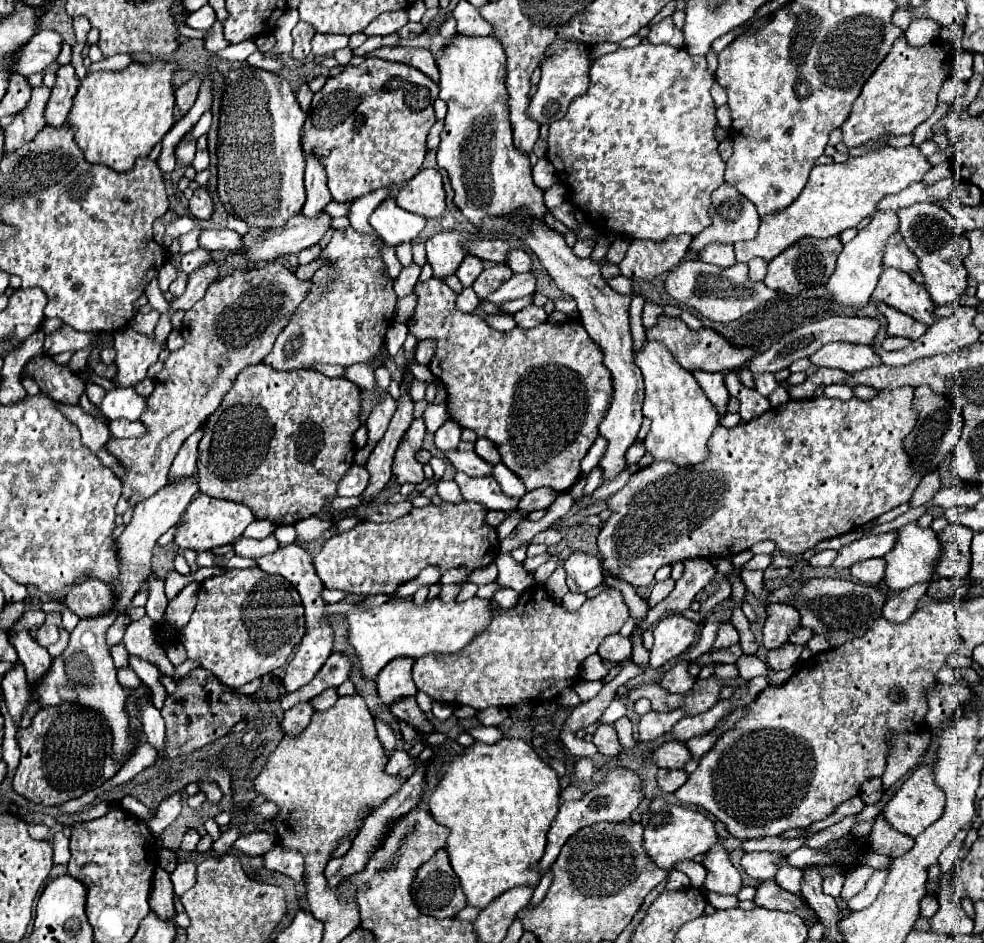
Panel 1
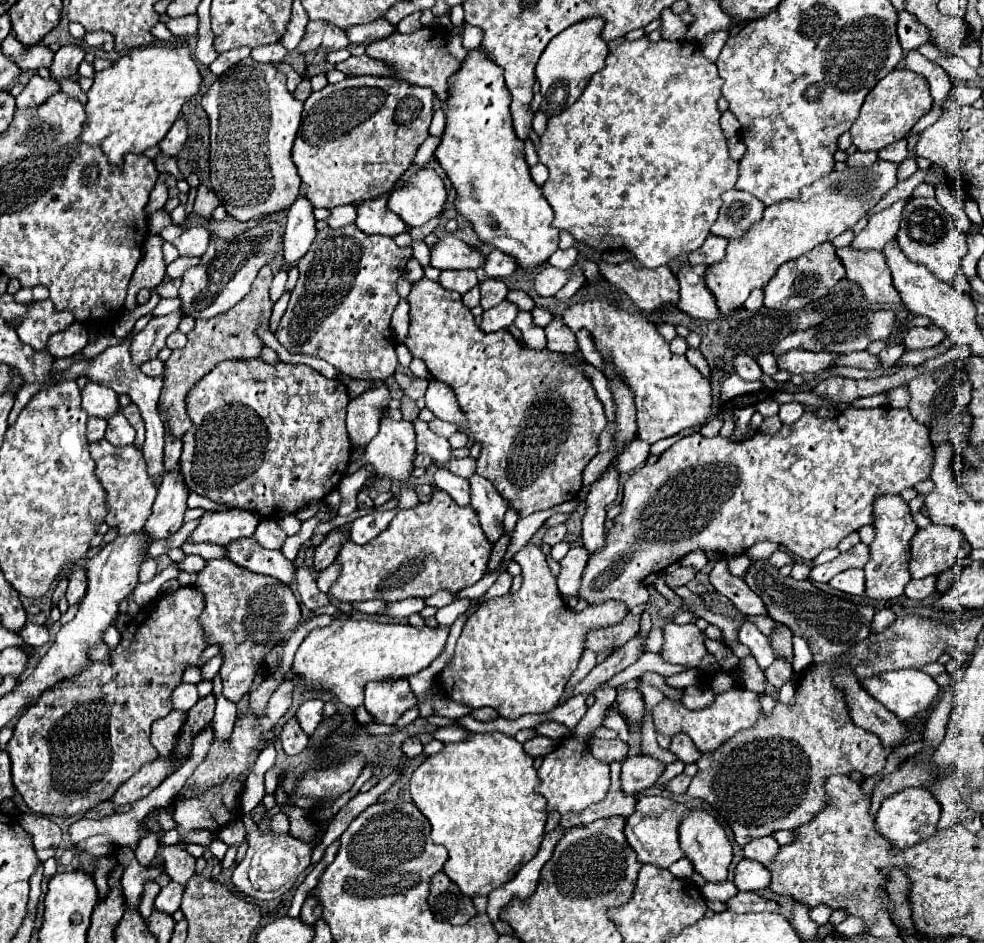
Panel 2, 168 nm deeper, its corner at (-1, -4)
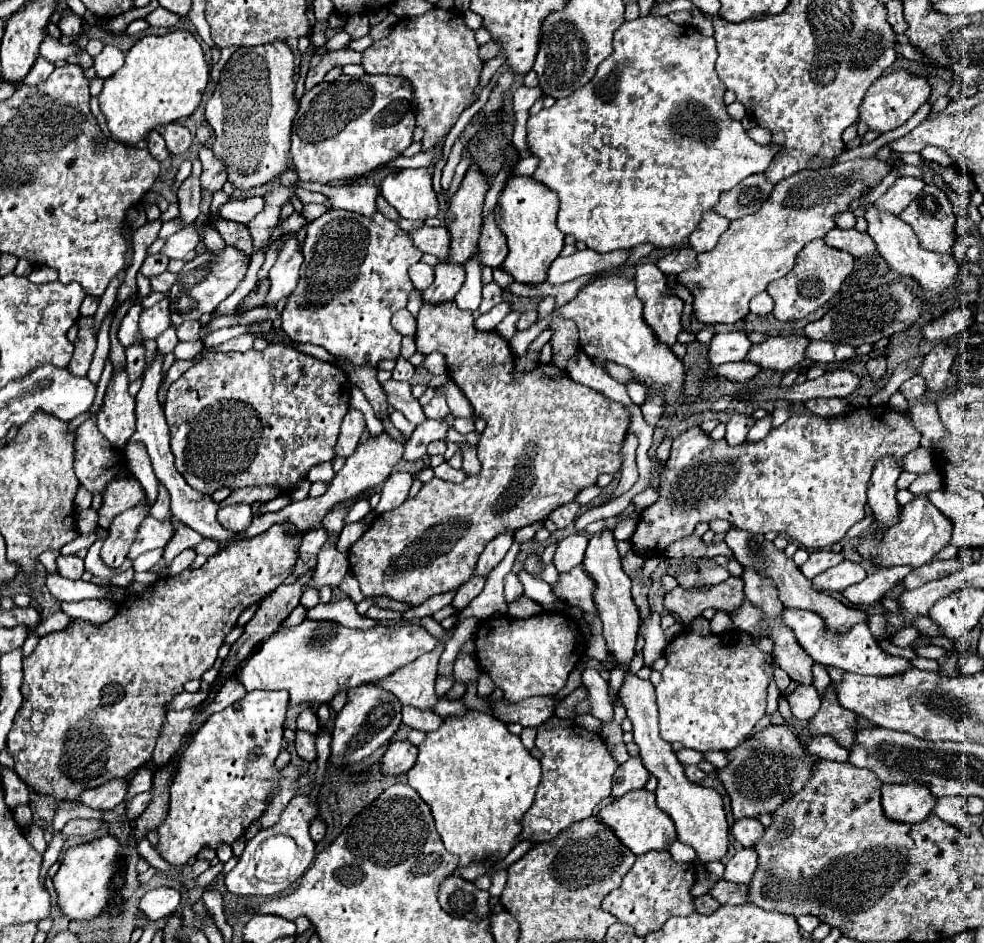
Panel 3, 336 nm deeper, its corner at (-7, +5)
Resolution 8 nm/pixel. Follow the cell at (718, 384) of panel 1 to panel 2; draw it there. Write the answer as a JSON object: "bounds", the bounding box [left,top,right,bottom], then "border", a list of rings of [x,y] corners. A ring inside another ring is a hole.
{"bounds":[685,348,711,380],"border":[[[689,348],[685,356],[687,356],[687,360],[689,360],[689,362],[691,362],[691,364],[693,364],[693,366],[695,366],[695,368],[697,368],[697,370],[699,370],[699,372],[701,372],[701,374],[707,378],[707,380],[711,378],[709,364],[703,360],[703,354],[701,354],[699,350],[693,350],[693,348]]]}

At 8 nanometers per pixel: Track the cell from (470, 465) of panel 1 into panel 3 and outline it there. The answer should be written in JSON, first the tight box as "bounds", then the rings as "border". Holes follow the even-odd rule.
{"bounds":[381,379,425,425],"border":[[[389,379],[385,383],[381,383],[383,389],[387,389],[387,401],[391,401],[391,405],[401,411],[411,425],[421,425],[425,421],[423,415],[423,407],[419,405],[419,401],[411,395],[411,385],[403,383],[403,381],[395,381]]]}

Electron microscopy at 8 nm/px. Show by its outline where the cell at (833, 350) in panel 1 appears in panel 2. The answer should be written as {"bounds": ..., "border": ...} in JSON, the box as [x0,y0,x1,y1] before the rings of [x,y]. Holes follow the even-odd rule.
{"bounds":[777,350,839,374],"border":[[[789,350],[777,358],[779,370],[789,370],[791,374],[817,374],[833,366],[833,358],[839,354],[829,352],[807,352],[807,350]]]}

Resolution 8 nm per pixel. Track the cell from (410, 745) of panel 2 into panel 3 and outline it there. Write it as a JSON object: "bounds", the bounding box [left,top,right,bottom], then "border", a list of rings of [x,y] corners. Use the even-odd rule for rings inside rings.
{"bounds":[381,741,417,777],"border":[[[393,741],[381,759],[381,771],[387,777],[397,777],[407,773],[417,761],[417,747],[409,741]]]}

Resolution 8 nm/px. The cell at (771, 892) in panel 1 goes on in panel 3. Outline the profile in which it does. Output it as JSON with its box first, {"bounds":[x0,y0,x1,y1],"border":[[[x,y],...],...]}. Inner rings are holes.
{"bounds":[709,879,747,905],"border":[[[719,879],[709,889],[709,895],[717,899],[721,905],[743,905],[747,901],[747,885],[727,883],[725,879]]]}

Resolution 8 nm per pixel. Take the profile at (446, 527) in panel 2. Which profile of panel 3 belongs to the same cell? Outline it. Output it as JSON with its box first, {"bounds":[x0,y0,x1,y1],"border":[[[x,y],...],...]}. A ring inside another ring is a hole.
{"bounds":[349,301,631,607],"border":[[[453,301],[421,307],[415,341],[417,351],[423,355],[433,351],[445,355],[449,377],[463,389],[475,413],[487,421],[487,427],[477,443],[477,457],[481,463],[479,475],[467,475],[459,485],[433,477],[421,487],[415,499],[377,515],[363,537],[349,549],[351,571],[365,597],[387,595],[409,607],[417,607],[437,593],[467,583],[475,571],[479,553],[483,553],[487,541],[503,533],[503,529],[517,531],[525,525],[543,521],[557,507],[571,503],[581,489],[595,485],[599,475],[617,473],[623,463],[621,447],[631,423],[625,405],[607,399],[591,387],[575,383],[565,371],[551,363],[539,365],[531,373],[515,375],[509,343],[495,331],[477,331],[473,327],[473,313],[461,311]]]}

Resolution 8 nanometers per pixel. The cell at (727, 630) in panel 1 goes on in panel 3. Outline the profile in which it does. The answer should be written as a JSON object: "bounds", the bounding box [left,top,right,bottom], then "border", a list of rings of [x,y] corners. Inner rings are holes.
{"bounds":[709,611,733,633],"border":[[[717,611],[709,623],[711,623],[713,633],[723,633],[723,631],[729,631],[733,627],[733,621],[725,611]]]}

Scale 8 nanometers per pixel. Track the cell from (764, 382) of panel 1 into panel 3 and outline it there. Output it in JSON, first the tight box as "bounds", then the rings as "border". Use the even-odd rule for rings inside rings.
{"bounds":[709,331,751,365],"border":[[[743,331],[715,333],[709,343],[709,361],[711,365],[719,365],[727,361],[743,361],[749,349],[751,349],[751,341]]]}

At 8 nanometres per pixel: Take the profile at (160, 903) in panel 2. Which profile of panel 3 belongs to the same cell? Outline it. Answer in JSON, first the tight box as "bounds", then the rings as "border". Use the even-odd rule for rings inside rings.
{"bounds":[137,887,181,921],"border":[[[159,887],[159,889],[147,891],[141,897],[137,911],[149,921],[157,921],[161,917],[167,917],[179,905],[179,901],[181,901],[181,895],[175,889]]]}

